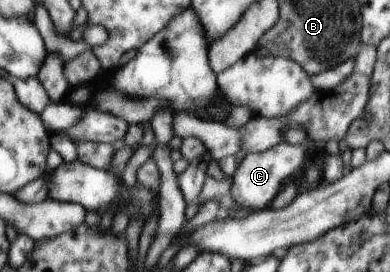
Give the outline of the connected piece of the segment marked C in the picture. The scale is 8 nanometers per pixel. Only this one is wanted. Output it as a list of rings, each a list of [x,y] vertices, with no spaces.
[[[279,142],[271,148],[271,154],[245,155],[233,175],[232,185],[229,188],[233,200],[245,208],[261,210],[267,202],[275,198],[275,194],[281,190],[281,186],[295,176],[307,158],[307,146],[291,146],[287,142]]]

